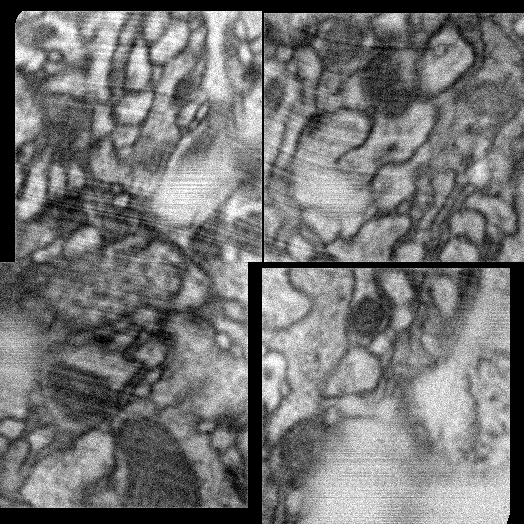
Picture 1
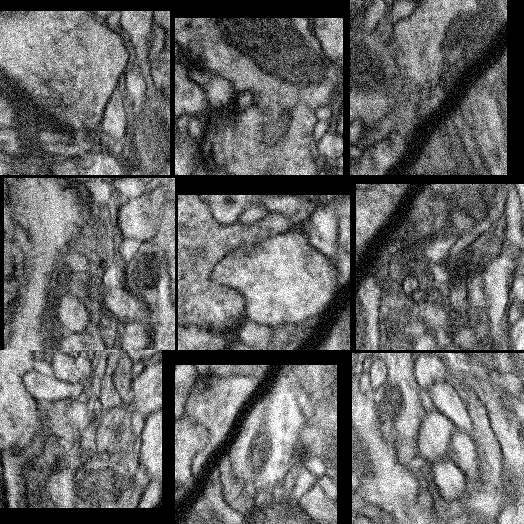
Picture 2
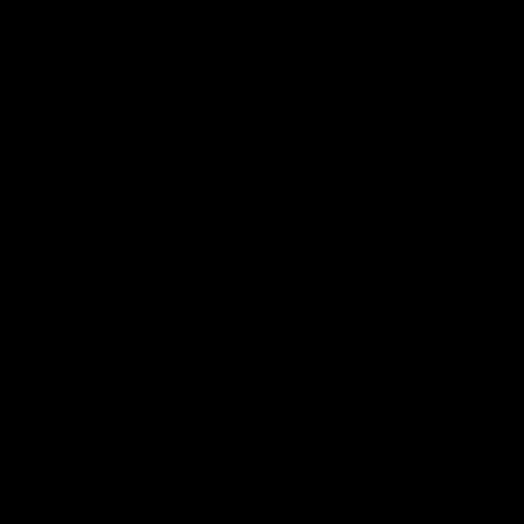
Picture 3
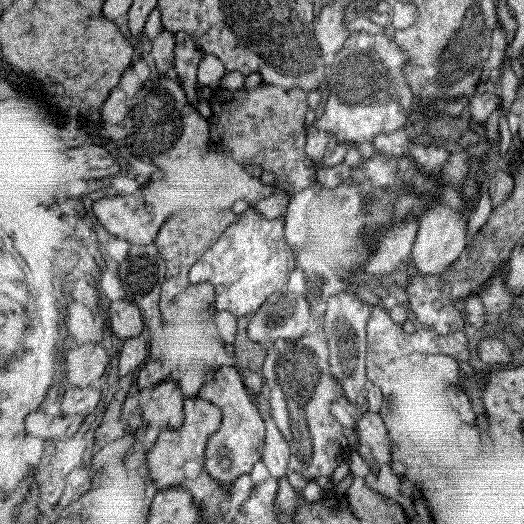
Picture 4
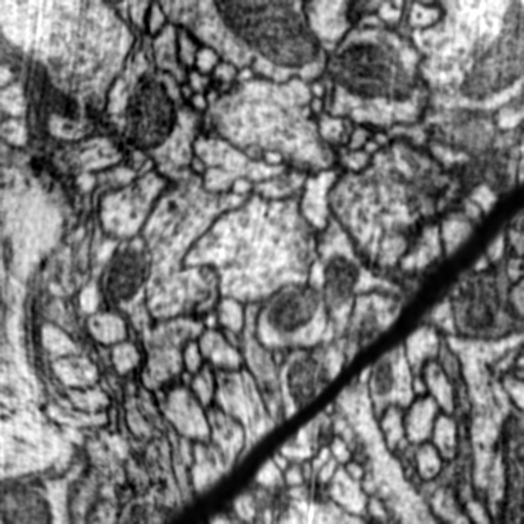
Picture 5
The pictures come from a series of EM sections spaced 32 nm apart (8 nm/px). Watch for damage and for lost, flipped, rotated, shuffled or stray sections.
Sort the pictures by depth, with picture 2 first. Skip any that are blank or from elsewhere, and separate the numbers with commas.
2, 1, 5, 4

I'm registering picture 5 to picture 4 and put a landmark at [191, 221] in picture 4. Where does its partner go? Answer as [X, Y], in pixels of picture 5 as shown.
[181, 206]

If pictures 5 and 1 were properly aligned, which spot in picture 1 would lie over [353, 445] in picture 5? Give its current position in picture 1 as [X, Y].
[232, 50]

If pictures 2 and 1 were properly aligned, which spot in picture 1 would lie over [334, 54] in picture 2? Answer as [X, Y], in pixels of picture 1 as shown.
[104, 436]

